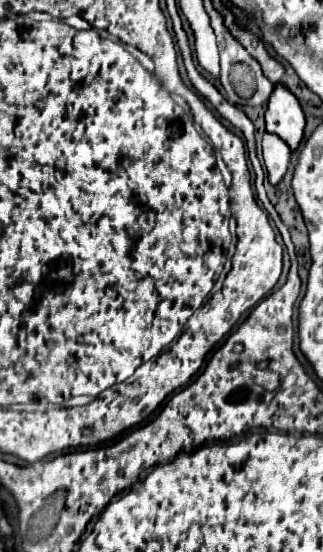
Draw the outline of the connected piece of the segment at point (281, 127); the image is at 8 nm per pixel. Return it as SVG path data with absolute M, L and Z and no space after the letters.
M278 83L266 109L266 131L278 135L290 149L296 149L304 133L304 113L298 99L284 83Z

